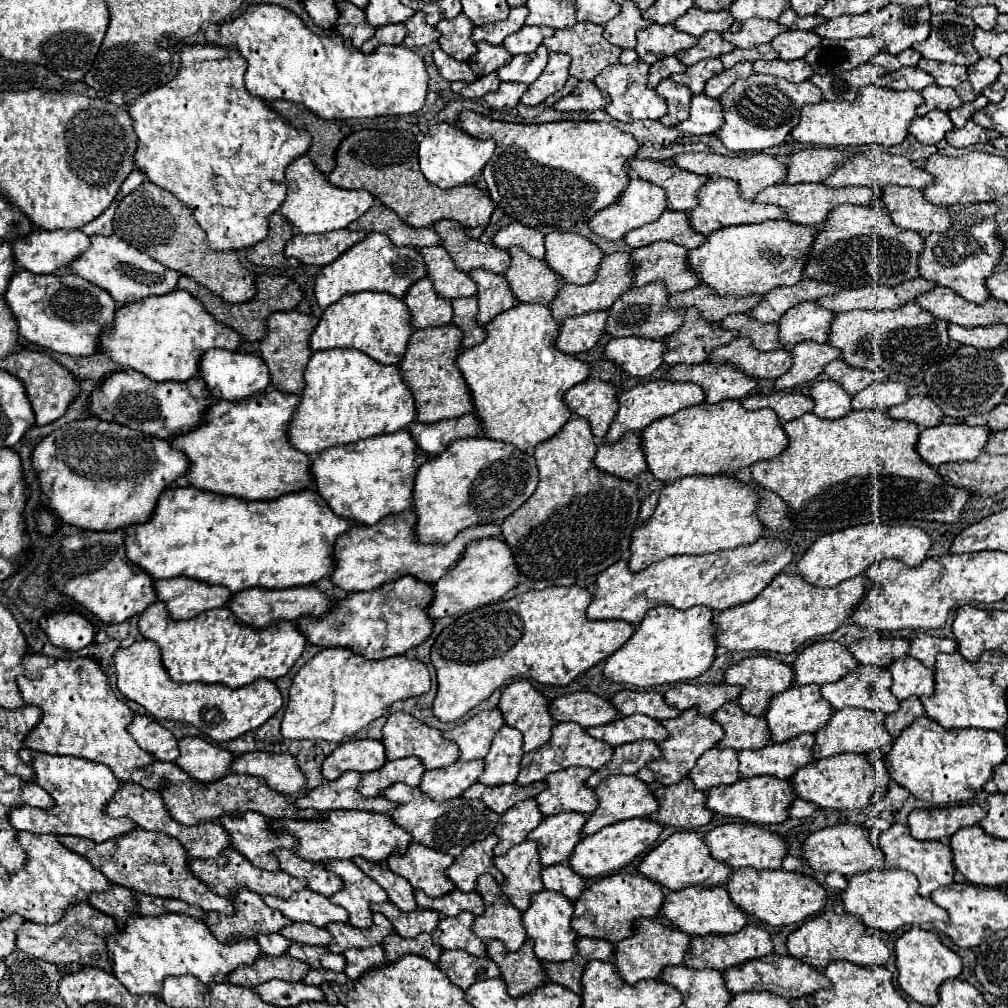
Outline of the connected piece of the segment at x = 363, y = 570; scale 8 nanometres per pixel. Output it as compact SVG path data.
M413 509L401 511L397 515L387 515L377 525L369 525L369 527L353 525L335 543L335 567L329 575L329 579L347 593L371 591L371 589L381 587L383 583L399 579L403 575L411 575L411 577L431 585L459 561L459 557L463 555L465 545L469 541L501 535L501 531L497 529L497 523L487 523L487 525L477 525L477 527L471 527L471 529L459 533L451 543L423 545L423 543L415 541L413 525L415 525Z

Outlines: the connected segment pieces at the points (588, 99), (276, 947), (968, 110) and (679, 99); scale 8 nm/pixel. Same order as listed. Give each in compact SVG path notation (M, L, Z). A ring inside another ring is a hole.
M579 81L575 85L575 89L559 99L553 109L555 111L597 111L597 109L605 109L609 97L605 93L601 93L593 81Z
M269 933L269 935L263 935L263 937L255 937L263 949L265 955L271 955L271 957L281 957L287 953L291 941L287 937L283 937L281 933Z
M979 95L975 101L963 103L963 105L957 107L957 109L949 109L947 113L949 113L949 117L951 117L951 121L953 121L955 127L963 127L963 125L971 119L971 115L973 115L977 109L983 109L987 103L989 103L989 99L987 99L985 95Z
M663 79L657 85L657 93L661 97L665 97L667 101L667 115L663 115L659 121L665 127L675 127L681 121L685 121L689 117L689 101L691 101L691 91L679 83L675 83L673 79Z

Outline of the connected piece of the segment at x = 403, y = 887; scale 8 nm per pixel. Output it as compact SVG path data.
M355 857L353 863L355 863L365 875L369 875L371 879L375 879L375 881L387 891L391 903L395 903L401 911L409 913L409 911L417 909L417 903L415 903L415 897L413 897L413 887L411 887L411 883L409 883L405 877L395 875L395 873L389 869L387 861L375 863L375 861L367 861L367 859Z

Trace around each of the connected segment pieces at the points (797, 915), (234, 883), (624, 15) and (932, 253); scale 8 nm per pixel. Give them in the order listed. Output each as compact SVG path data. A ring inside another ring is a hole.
M751 867L733 871L727 891L735 905L745 913L759 917L767 925L793 925L815 913L819 913L827 901L825 889L809 875L791 873L785 869L779 871L755 871Z
M235 849L231 853L227 853L227 859L229 859L227 867L217 867L215 861L207 861L207 859L191 859L191 867L195 869L195 873L199 873L199 877L203 877L203 881L207 881L207 885L211 885L211 889L215 889L215 893L219 893L227 899L233 899L239 893L239 889L243 889L243 887L255 891L257 895L273 895L273 897L279 897L279 899L289 899L289 897L293 897L293 893L299 893L301 889L307 887L305 879L291 877L283 871L269 873L269 871L263 871L263 869L255 867L251 861L247 861Z
M625 1L623 11L605 25L603 37L621 49L635 49L637 45L635 33L639 29L647 29L649 25L651 21L643 19L641 11L631 1Z
M985 219L979 225L971 227L967 233L957 229L947 229L939 235L927 235L923 239L923 251L919 255L919 277L935 281L937 285L953 289L959 297L971 303L983 303L989 299L985 279L993 273L993 267L1001 261L1003 241L995 235L997 223Z

